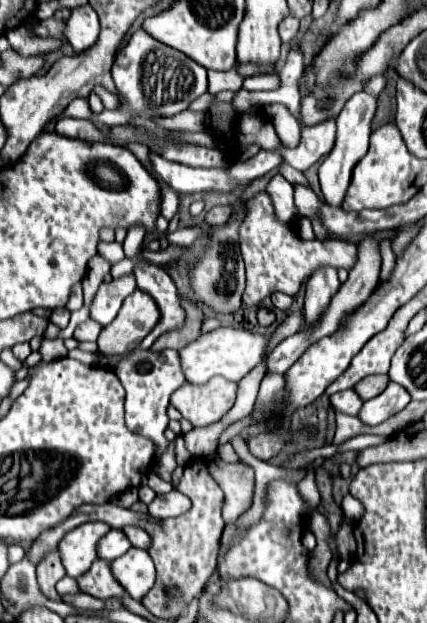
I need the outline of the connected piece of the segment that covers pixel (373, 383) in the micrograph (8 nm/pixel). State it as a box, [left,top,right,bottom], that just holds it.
[353,375,389,399]

